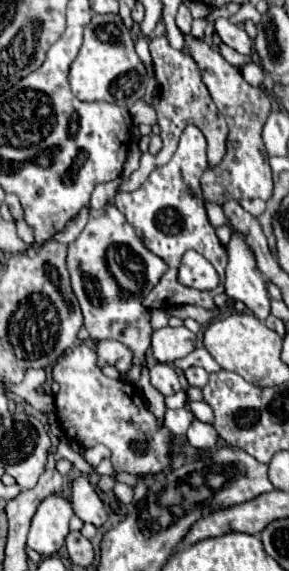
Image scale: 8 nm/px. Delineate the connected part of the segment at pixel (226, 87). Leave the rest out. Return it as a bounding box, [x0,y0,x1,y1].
[185,37,273,205]

